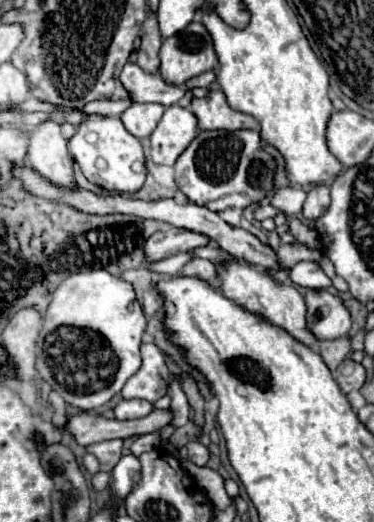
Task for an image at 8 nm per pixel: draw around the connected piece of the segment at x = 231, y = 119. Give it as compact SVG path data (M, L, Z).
M210 89L204 99L192 99L190 111L196 115L198 129L202 131L210 131L210 129L260 131L260 123L252 115L246 115L246 113L240 113L228 107L226 97L220 89Z

